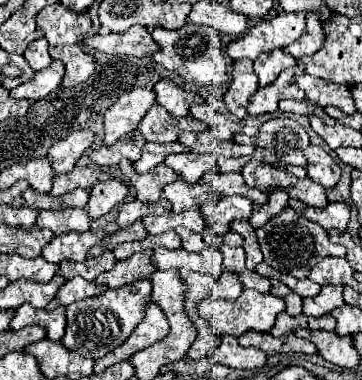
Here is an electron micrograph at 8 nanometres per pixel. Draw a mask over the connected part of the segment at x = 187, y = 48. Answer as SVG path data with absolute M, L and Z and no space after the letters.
M190 23L174 31L156 27L152 31L152 39L160 45L160 49L154 53L154 61L168 71L176 71L180 77L184 77L186 83L202 87L202 85L220 85L230 81L226 71L226 59L222 55L220 35L212 27L200 27Z

